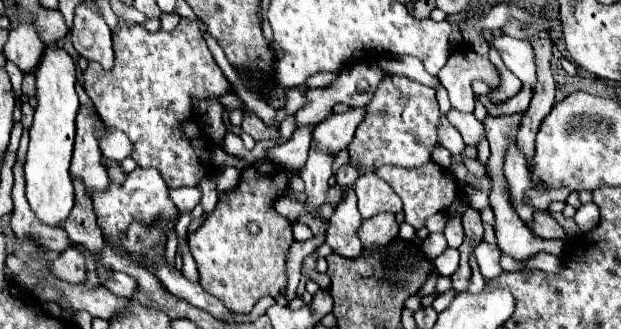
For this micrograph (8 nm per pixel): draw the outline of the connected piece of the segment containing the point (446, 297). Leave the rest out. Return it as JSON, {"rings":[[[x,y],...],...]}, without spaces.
{"rings":[[[449,289],[449,291],[441,293],[441,295],[437,295],[437,299],[435,299],[433,307],[435,307],[437,311],[443,311],[447,305],[451,305],[451,301],[453,301],[455,297],[457,297],[457,291],[455,291],[455,289]]]}

